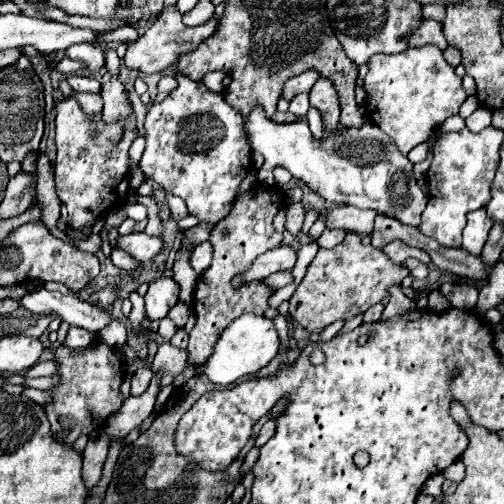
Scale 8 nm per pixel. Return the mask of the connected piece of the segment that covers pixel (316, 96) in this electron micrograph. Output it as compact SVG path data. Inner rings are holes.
M320 78L310 90L310 104L320 110L322 122L328 130L334 130L340 120L340 104L334 84L328 78Z

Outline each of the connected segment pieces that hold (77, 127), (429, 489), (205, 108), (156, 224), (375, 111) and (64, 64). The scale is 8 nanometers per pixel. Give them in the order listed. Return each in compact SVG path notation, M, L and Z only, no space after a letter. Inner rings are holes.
M74 97L60 100L56 104L56 166L54 182L58 198L66 204L68 210L68 230L66 234L78 242L90 236L90 228L108 208L124 204L130 188L130 162L128 148L136 140L136 116L134 112L114 124L104 124L102 112L96 118L88 118ZM94 132L98 136L94 136Z
M434 474L434 476L430 476L428 480L426 480L426 484L424 484L424 488L422 488L422 492L426 492L426 494L430 494L430 496L440 496L442 494L442 490L440 490L440 486L442 486L442 482L444 482L444 476L442 474Z
M178 74L176 80L178 88L166 100L152 104L146 114L146 150L140 160L140 168L146 178L152 178L164 190L180 196L190 214L198 214L204 222L220 222L232 210L232 200L238 192L238 186L252 170L252 150L248 148L248 140L244 140L242 114L232 108L222 94L210 92L202 82L188 80L184 74Z
M138 194L136 199L137 202L142 202L142 204L148 208L148 223L146 225L146 234L150 234L150 236L160 236L160 234L164 232L164 226L162 226L160 218L158 218L158 206L156 206L154 198Z
M432 44L422 48L410 46L400 54L374 54L368 60L364 90L368 94L368 118L380 126L404 154L426 142L432 130L446 118L458 114L466 100L462 78L458 78L454 68L444 60L442 50Z
M64 58L64 60L56 66L56 70L58 70L58 72L62 72L62 74L66 74L66 76L68 76L68 74L76 74L76 72L78 72L78 70L82 70L82 68L84 68L84 66L82 66L80 62L70 60L70 58Z

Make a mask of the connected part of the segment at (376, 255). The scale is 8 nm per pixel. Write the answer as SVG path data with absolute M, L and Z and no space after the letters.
M346 234L346 238L326 250L320 248L308 272L290 298L290 316L300 322L308 332L322 332L334 320L350 320L360 312L366 312L376 302L382 302L390 286L400 284L408 270L392 262L382 250L360 244L360 234Z

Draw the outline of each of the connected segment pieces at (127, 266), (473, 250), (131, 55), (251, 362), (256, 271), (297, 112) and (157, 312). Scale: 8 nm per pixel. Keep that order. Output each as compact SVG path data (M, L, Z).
M116 248L112 252L112 262L114 262L114 266L118 266L120 270L126 270L126 272L132 272L132 270L136 270L140 266L138 260L134 260L128 252L124 252L120 248Z
M486 208L482 210L474 210L468 212L468 224L464 228L464 240L462 240L462 248L468 250L470 254L480 254L482 246L488 240L488 232L492 228L492 218L488 218Z
M166 8L156 20L154 24L146 30L144 36L140 36L136 42L128 44L126 56L124 56L124 64L130 70L138 70L142 74L158 74L164 72L166 68L174 66L176 60L180 58L180 54L192 52L200 42L206 40L206 36L212 36L212 32L216 30L216 20L208 20L206 24L200 26L184 26L180 20L180 12L176 8Z
M244 314L224 328L220 338L216 340L212 356L202 364L202 374L206 374L208 380L212 380L218 386L228 386L240 376L250 376L264 368L278 354L278 348L280 340L272 320L266 320L264 316L256 314Z
M280 246L274 250L268 250L264 254L260 254L252 266L248 266L242 276L234 276L232 286L240 288L252 280L264 280L274 272L282 272L282 270L292 270L292 266L296 264L296 248L294 246Z
M300 94L300 96L296 96L296 100L290 102L290 112L292 112L294 116L298 116L298 118L304 118L306 112L308 112L308 108L310 108L310 104L308 104L308 94Z
M156 278L150 282L146 298L146 312L150 320L162 320L178 302L178 288L172 278Z

